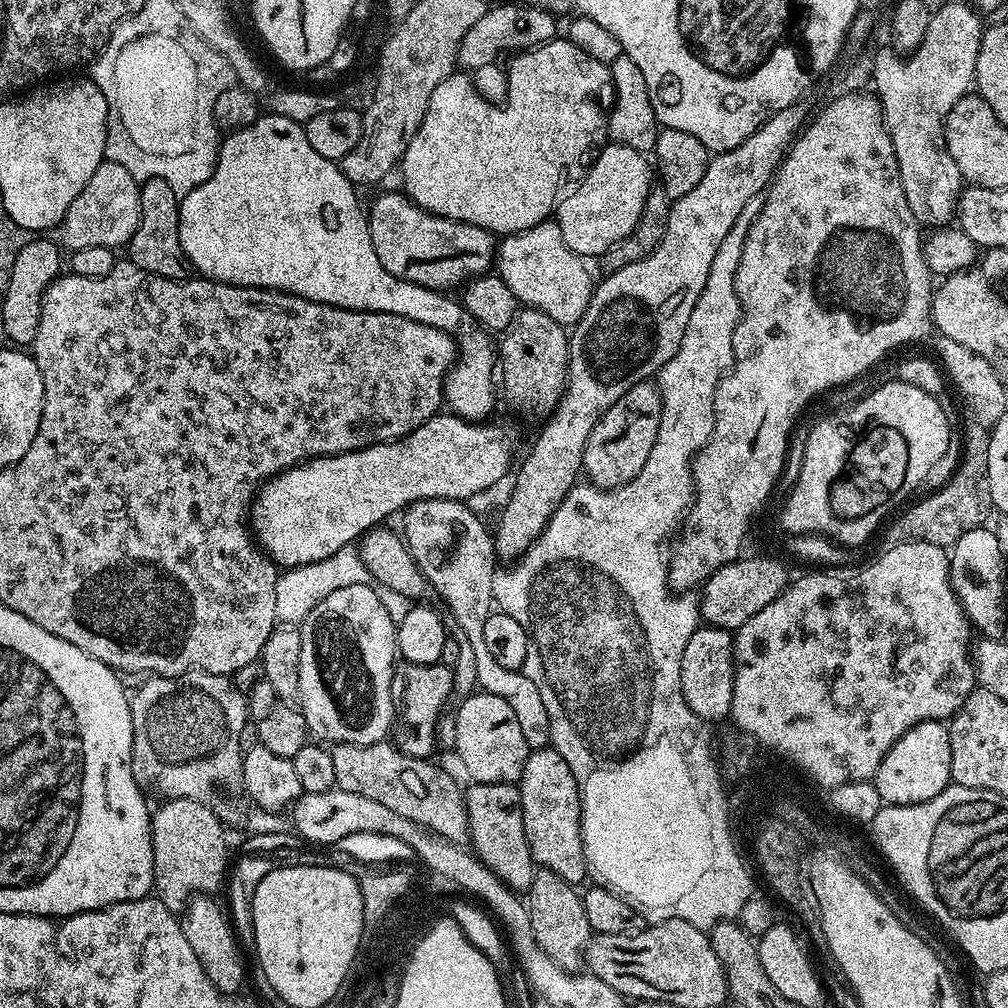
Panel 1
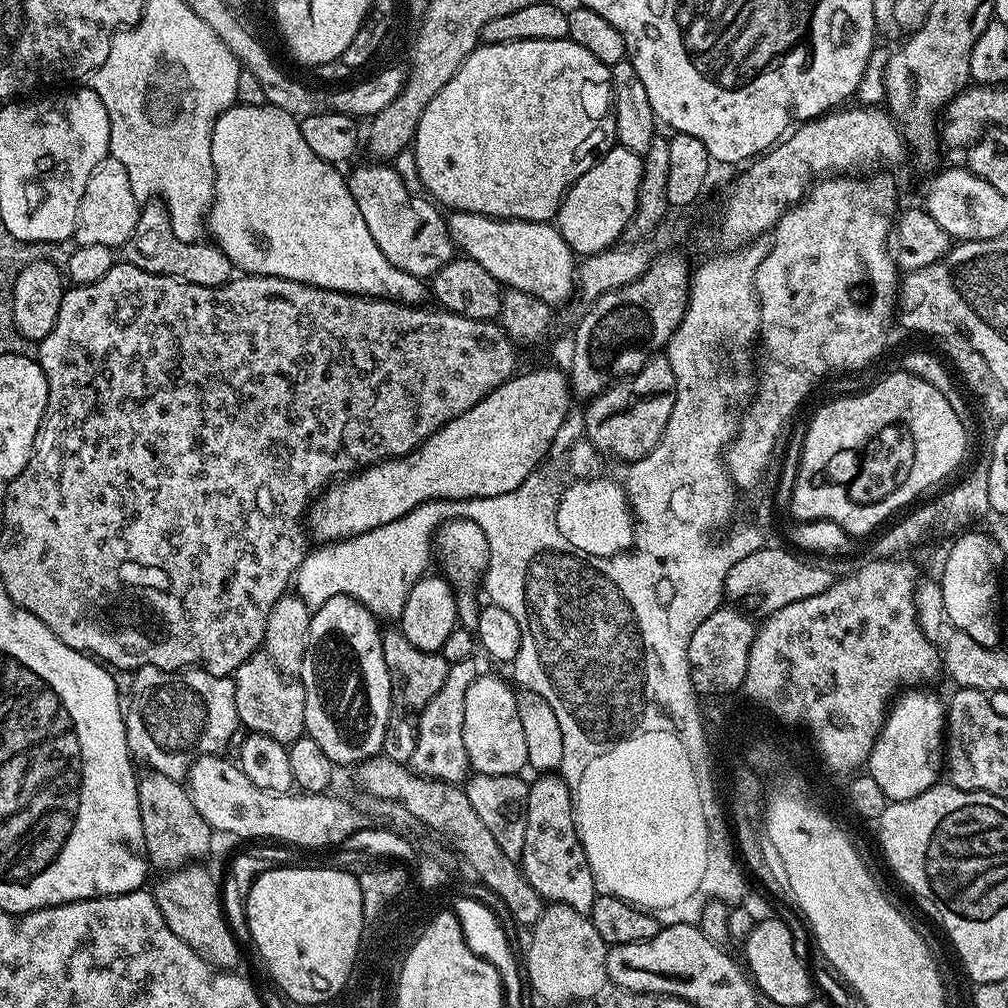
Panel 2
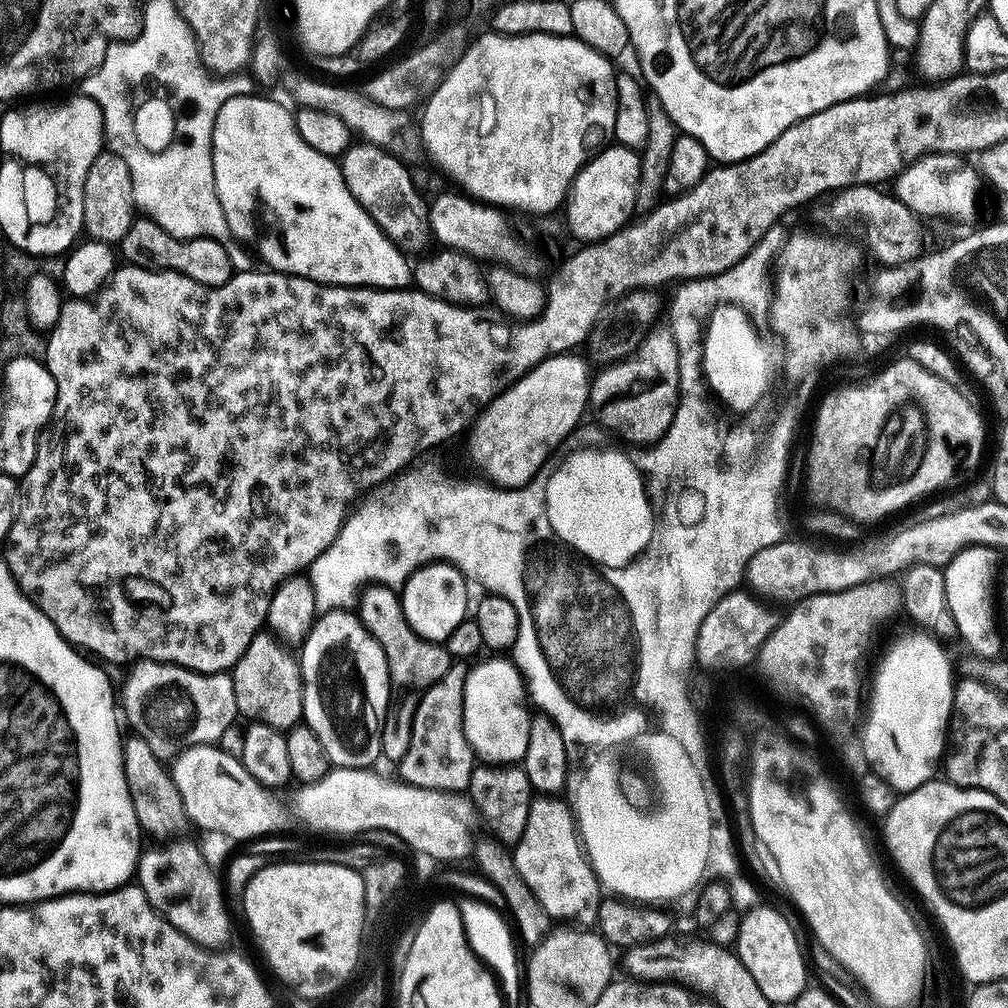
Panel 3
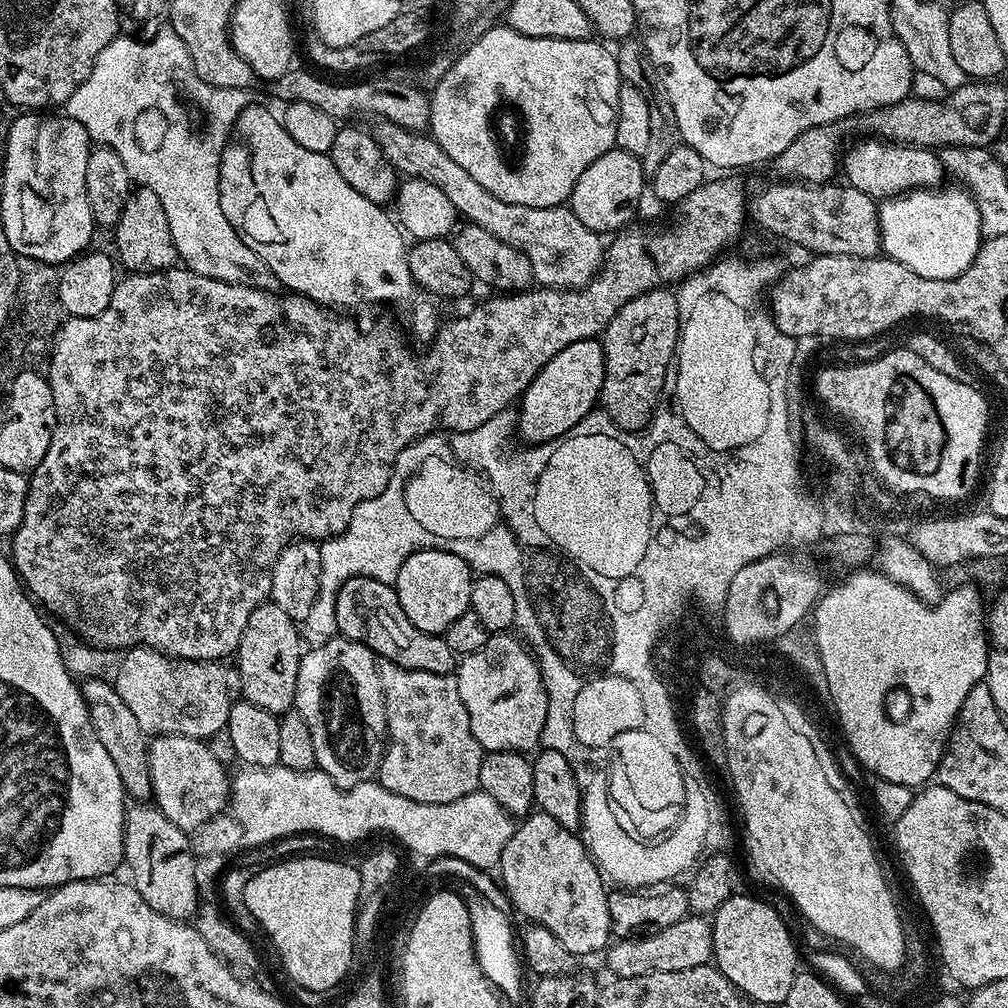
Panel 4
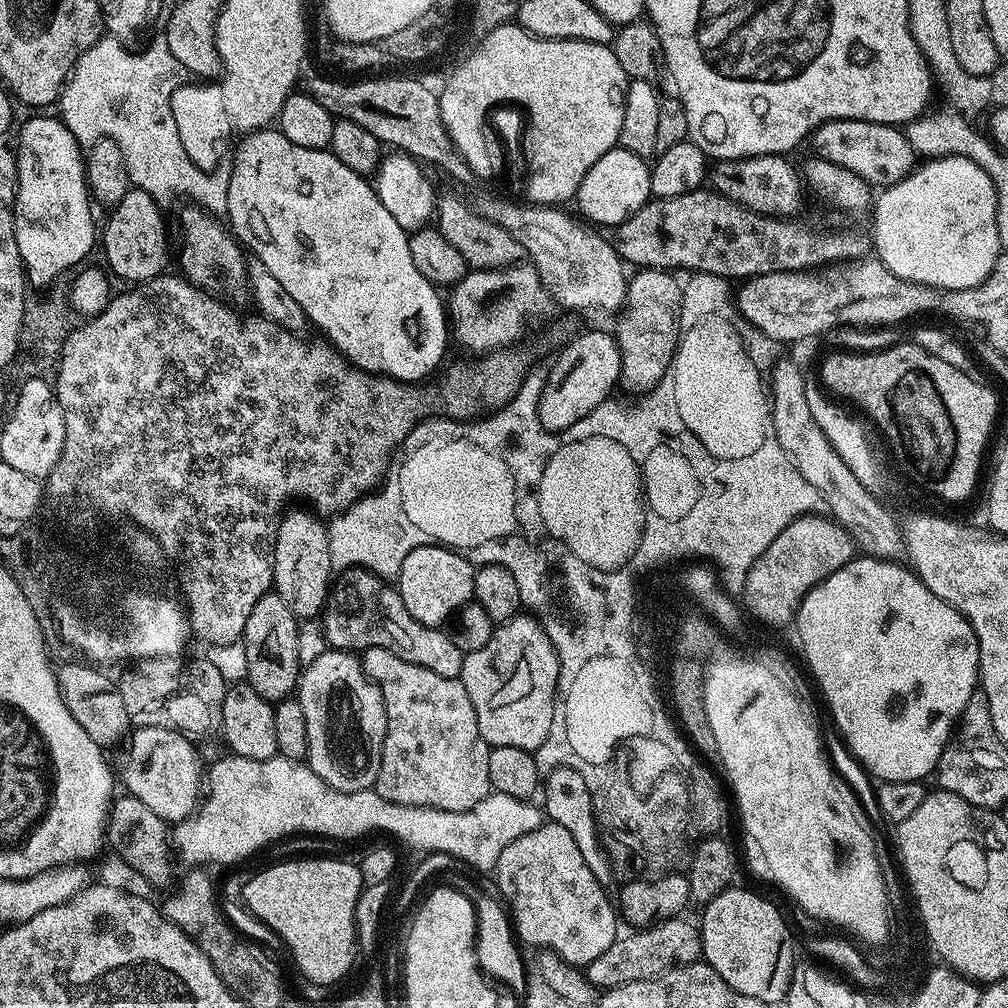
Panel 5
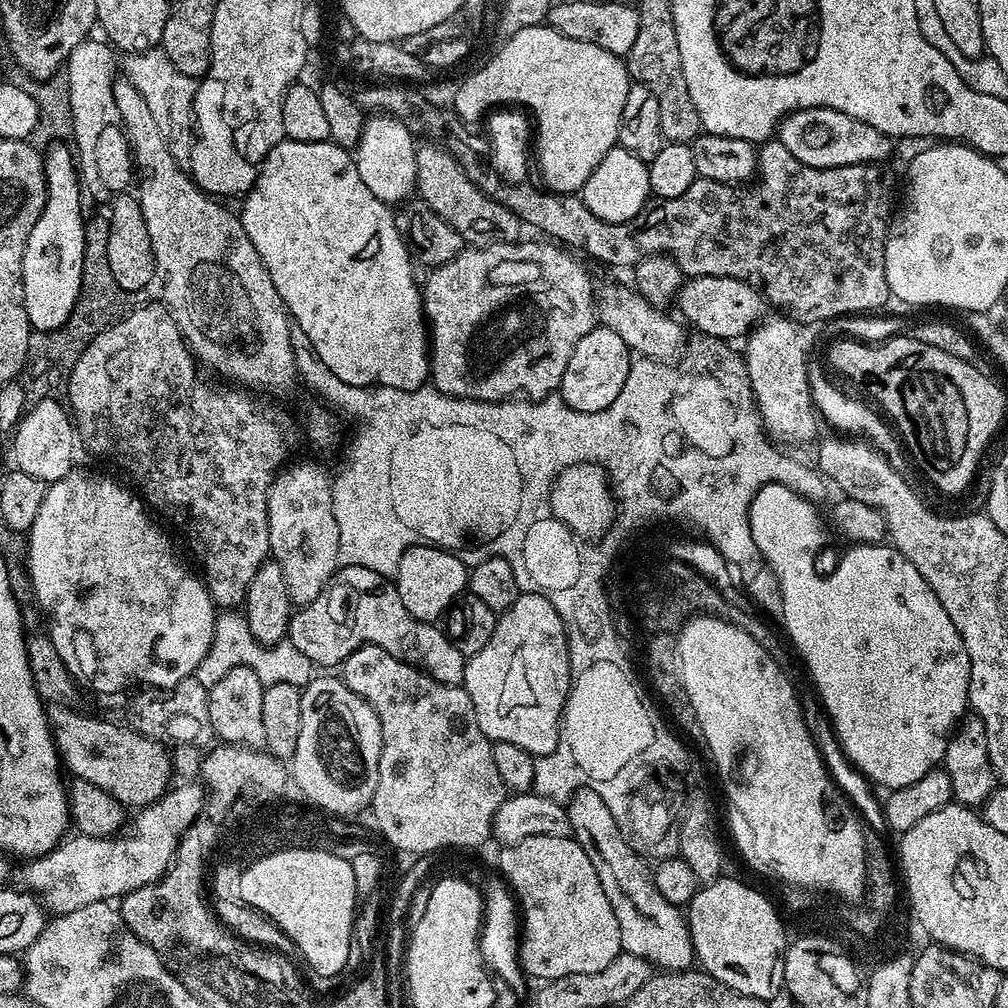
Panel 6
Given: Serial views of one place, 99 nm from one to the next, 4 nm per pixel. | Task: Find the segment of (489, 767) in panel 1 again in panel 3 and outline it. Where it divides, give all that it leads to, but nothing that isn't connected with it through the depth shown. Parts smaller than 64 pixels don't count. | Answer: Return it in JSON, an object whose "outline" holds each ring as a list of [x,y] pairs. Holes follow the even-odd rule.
{"outline":[[[500,654],[489,657],[489,660],[477,659],[468,669],[464,683],[464,733],[473,753],[481,761],[514,764],[523,761],[526,742],[530,742],[533,718],[533,713],[528,712],[530,693],[519,668],[511,659]]]}

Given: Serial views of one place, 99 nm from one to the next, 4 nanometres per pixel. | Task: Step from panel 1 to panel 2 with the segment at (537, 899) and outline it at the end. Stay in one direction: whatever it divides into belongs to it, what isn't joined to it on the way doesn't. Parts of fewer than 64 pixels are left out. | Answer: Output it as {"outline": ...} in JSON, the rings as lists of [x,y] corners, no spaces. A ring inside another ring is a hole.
{"outline":[[[549,903],[538,922],[531,925],[530,932],[532,941],[528,944],[526,980],[529,985],[532,983],[533,990],[546,1003],[572,1004],[575,1000],[592,999],[595,1001],[605,991],[604,984],[609,983],[606,970],[609,945],[605,944],[598,930],[594,930],[591,919],[585,913],[565,904]]]}

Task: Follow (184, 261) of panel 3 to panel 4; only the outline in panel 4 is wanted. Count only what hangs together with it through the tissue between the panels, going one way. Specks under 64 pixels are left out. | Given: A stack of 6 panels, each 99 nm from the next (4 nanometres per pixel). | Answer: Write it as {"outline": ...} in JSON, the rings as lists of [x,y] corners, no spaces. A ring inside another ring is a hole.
{"outline":[[[140,186],[129,191],[122,206],[122,214],[116,223],[114,235],[116,235],[117,252],[115,255],[120,264],[122,262],[128,267],[129,273],[163,272],[177,263],[178,253],[174,238],[170,234],[170,222],[166,222],[166,210],[162,206],[162,198],[158,198],[154,190]]]}

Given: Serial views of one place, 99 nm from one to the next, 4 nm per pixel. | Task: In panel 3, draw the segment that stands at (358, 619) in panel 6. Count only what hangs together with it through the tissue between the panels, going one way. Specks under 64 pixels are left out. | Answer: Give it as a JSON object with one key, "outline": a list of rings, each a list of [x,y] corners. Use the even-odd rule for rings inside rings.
{"outline":[[[382,584],[365,587],[358,596],[358,615],[364,623],[364,629],[382,646],[386,654],[388,678],[393,685],[400,688],[417,688],[423,690],[436,684],[450,671],[454,657],[449,654],[443,643],[427,640],[417,634],[406,622],[406,614],[400,605],[400,597],[393,589]]]}

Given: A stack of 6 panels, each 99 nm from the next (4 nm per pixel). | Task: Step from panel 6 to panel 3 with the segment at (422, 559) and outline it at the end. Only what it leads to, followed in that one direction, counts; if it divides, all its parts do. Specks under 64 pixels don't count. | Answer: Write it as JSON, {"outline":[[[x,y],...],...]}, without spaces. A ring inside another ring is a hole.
{"outline":[[[447,562],[425,564],[402,585],[399,593],[406,622],[410,622],[412,629],[422,638],[447,642],[450,633],[458,627],[458,622],[462,622],[469,615],[468,588],[470,589],[469,581],[456,565]]]}

